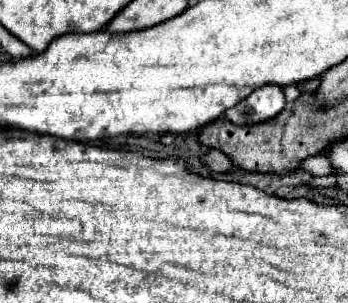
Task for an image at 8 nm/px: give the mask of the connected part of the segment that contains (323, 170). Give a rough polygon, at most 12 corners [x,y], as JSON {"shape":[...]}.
{"shape":[[319,155],[299,161],[297,169],[331,175],[331,165]]}

